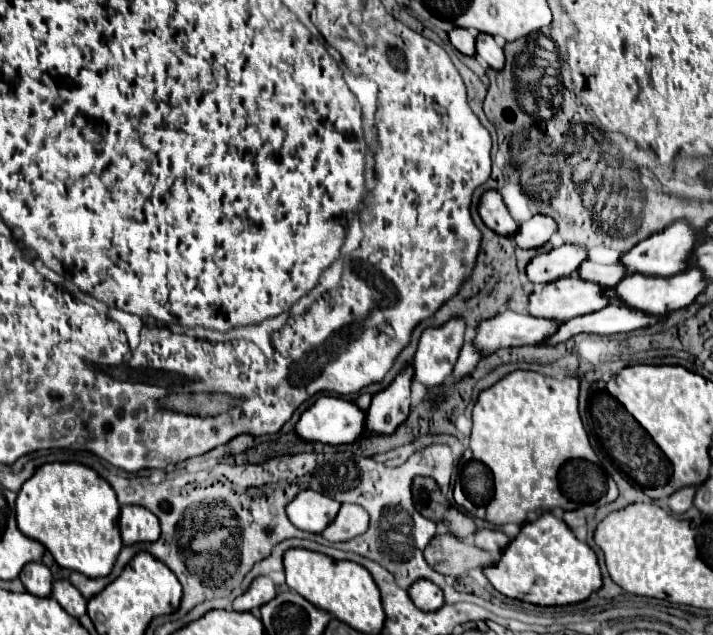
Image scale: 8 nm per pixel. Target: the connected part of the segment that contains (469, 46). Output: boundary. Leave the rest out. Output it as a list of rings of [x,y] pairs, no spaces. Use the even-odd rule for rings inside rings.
[[[453,28],[449,32],[451,44],[465,56],[475,56],[475,32],[465,30],[465,28]]]

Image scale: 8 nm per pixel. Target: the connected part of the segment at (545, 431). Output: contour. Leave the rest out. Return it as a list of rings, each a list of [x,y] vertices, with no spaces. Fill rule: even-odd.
[[[515,370],[511,374],[507,374],[505,378],[501,378],[495,386],[483,390],[479,394],[479,400],[473,408],[473,430],[471,430],[471,438],[469,438],[469,452],[471,452],[471,460],[465,462],[465,470],[461,470],[461,488],[463,488],[463,494],[467,498],[465,504],[461,504],[469,514],[481,518],[481,520],[487,520],[495,526],[503,526],[503,524],[509,524],[509,522],[515,522],[515,524],[525,524],[529,514],[531,512],[537,512],[537,510],[553,511],[554,515],[558,518],[562,518],[564,512],[573,510],[579,507],[579,504],[569,500],[560,489],[558,480],[559,468],[565,464],[568,460],[581,459],[587,460],[591,463],[600,465],[600,458],[594,448],[591,448],[589,444],[589,438],[587,438],[587,432],[583,428],[583,422],[581,422],[581,416],[579,416],[579,408],[577,408],[577,398],[579,398],[579,380],[577,378],[565,378],[565,380],[555,380],[555,378],[549,378],[549,376],[543,376],[543,374],[537,374],[537,372],[527,372],[527,370]]]

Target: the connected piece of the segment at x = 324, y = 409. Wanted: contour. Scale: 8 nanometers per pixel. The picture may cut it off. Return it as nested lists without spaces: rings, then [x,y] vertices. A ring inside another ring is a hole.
[[[323,396],[301,414],[295,434],[303,442],[323,442],[331,446],[351,444],[361,436],[361,422],[365,422],[365,412],[355,408],[353,402]]]

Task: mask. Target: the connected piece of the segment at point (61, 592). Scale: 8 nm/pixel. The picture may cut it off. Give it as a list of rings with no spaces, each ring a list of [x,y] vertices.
[[[57,580],[53,584],[53,594],[51,594],[63,608],[67,614],[71,614],[73,618],[79,618],[87,612],[87,602],[81,596],[81,592],[69,582],[69,580]]]

